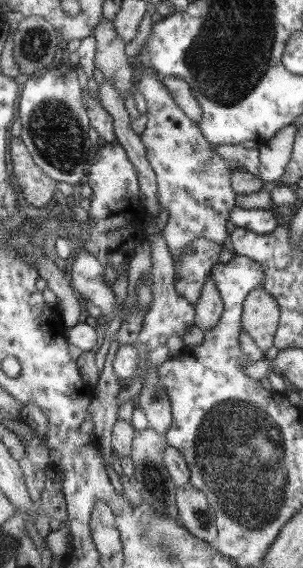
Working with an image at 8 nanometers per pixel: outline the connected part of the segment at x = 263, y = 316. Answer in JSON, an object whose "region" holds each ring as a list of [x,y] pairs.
{"region":[[[262,287],[253,289],[246,296],[243,328],[263,352],[269,350],[272,342],[276,341],[280,317],[280,304]]]}

